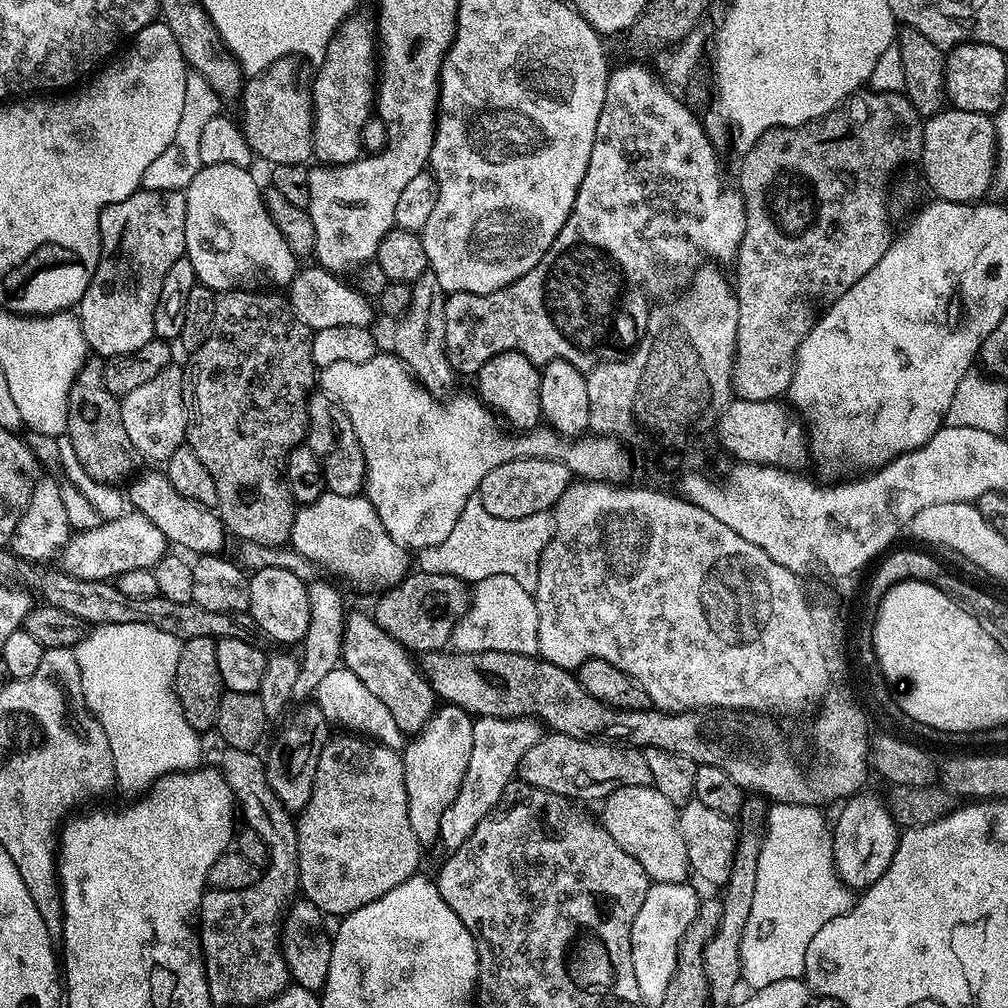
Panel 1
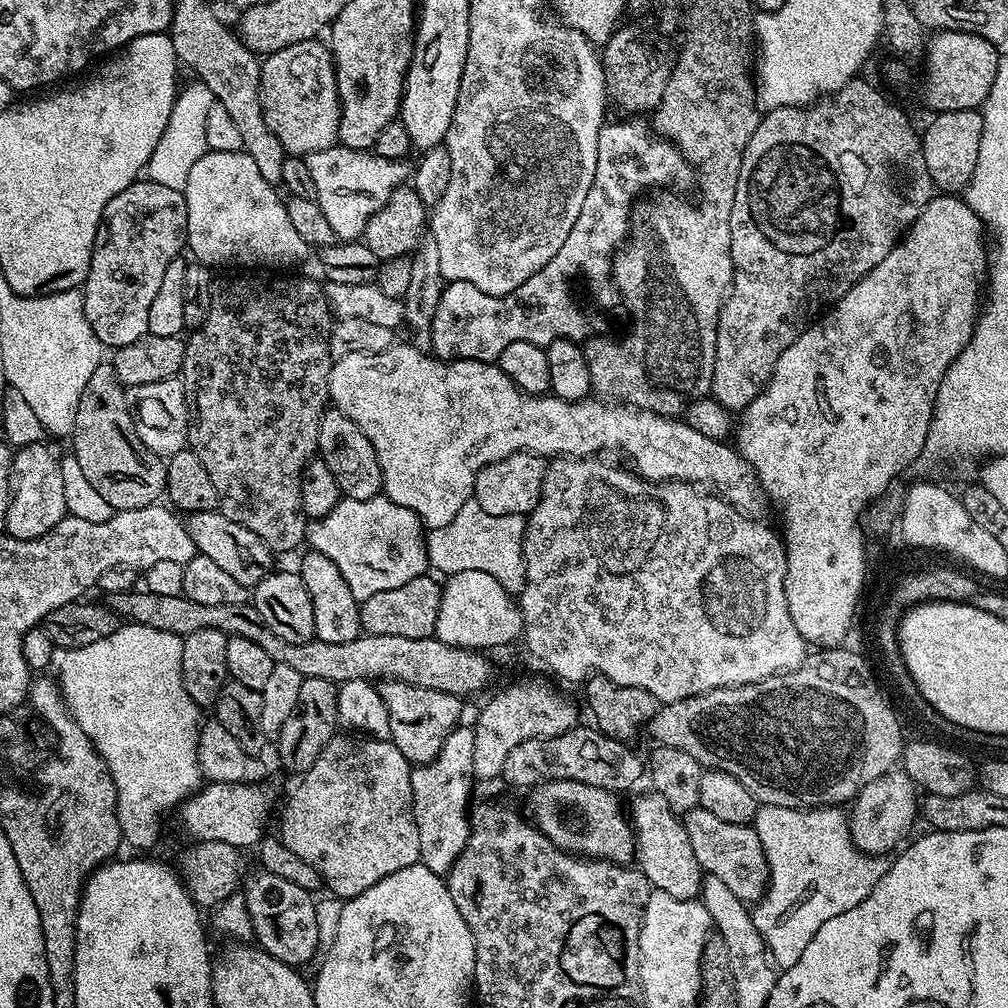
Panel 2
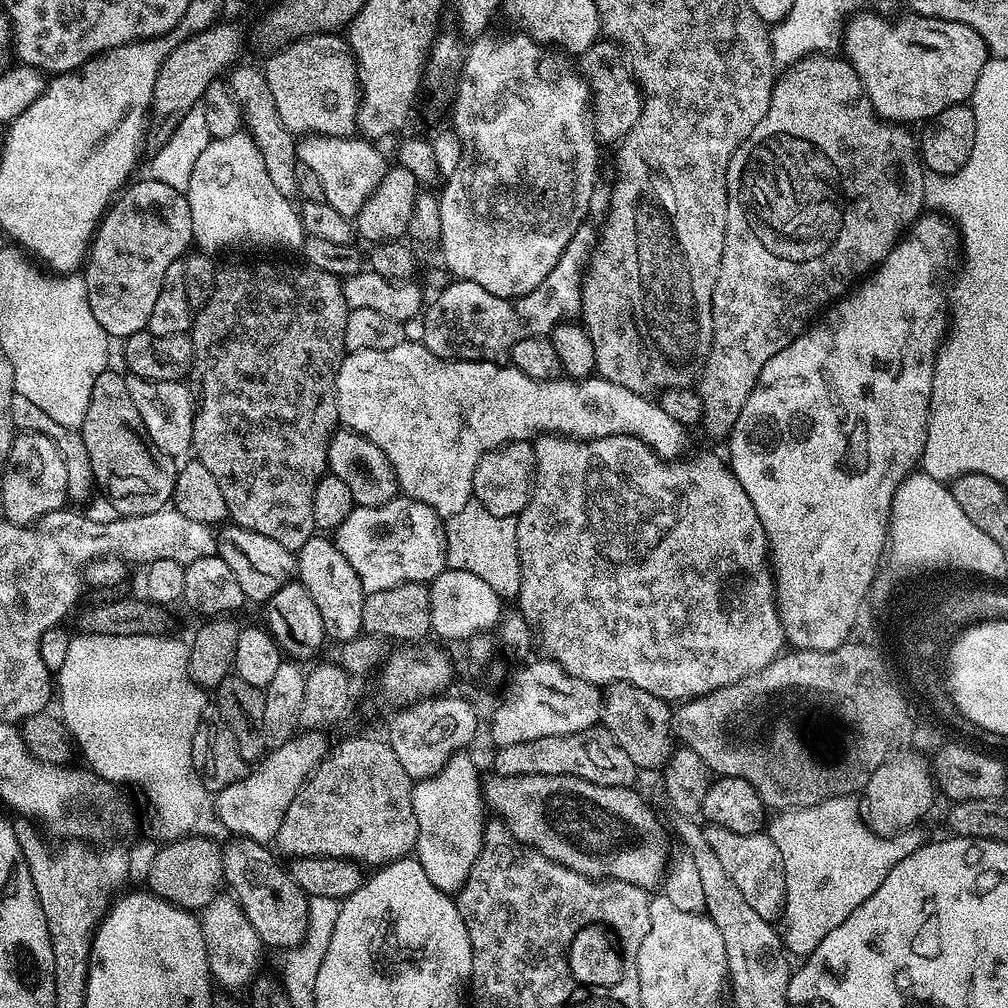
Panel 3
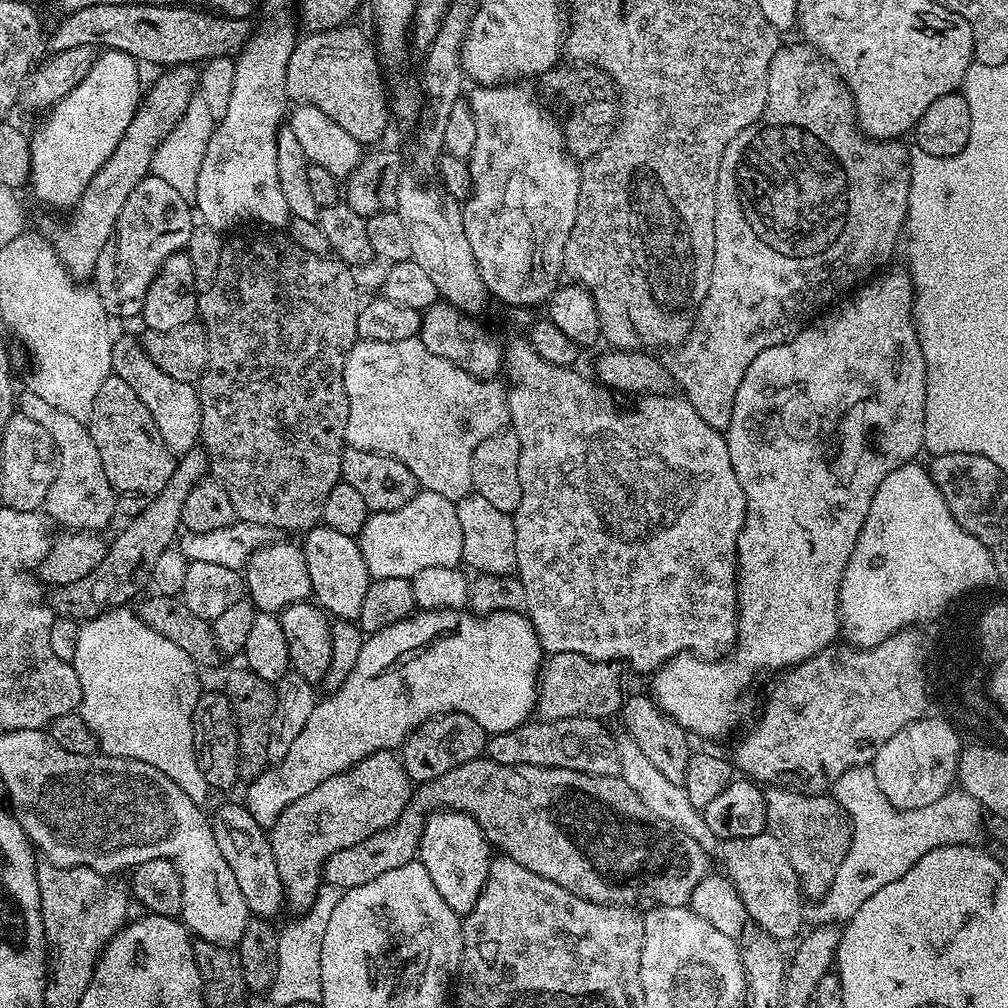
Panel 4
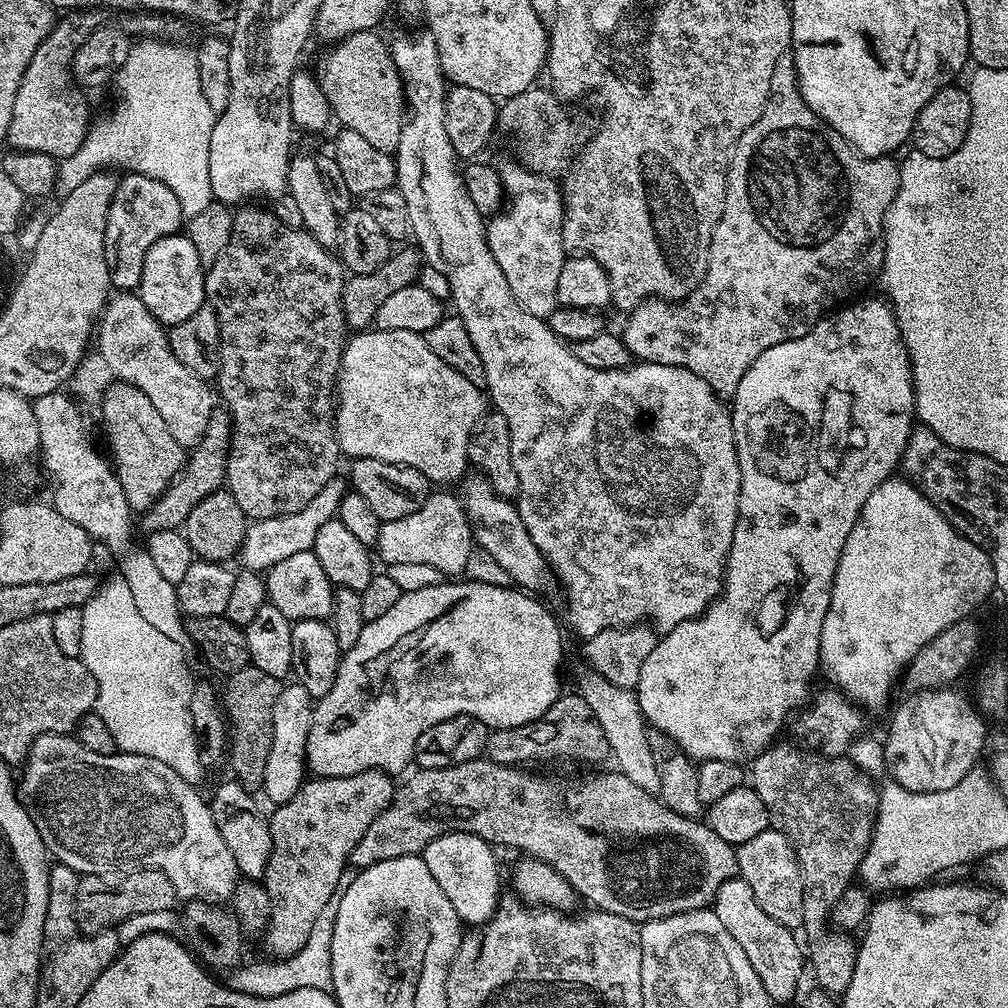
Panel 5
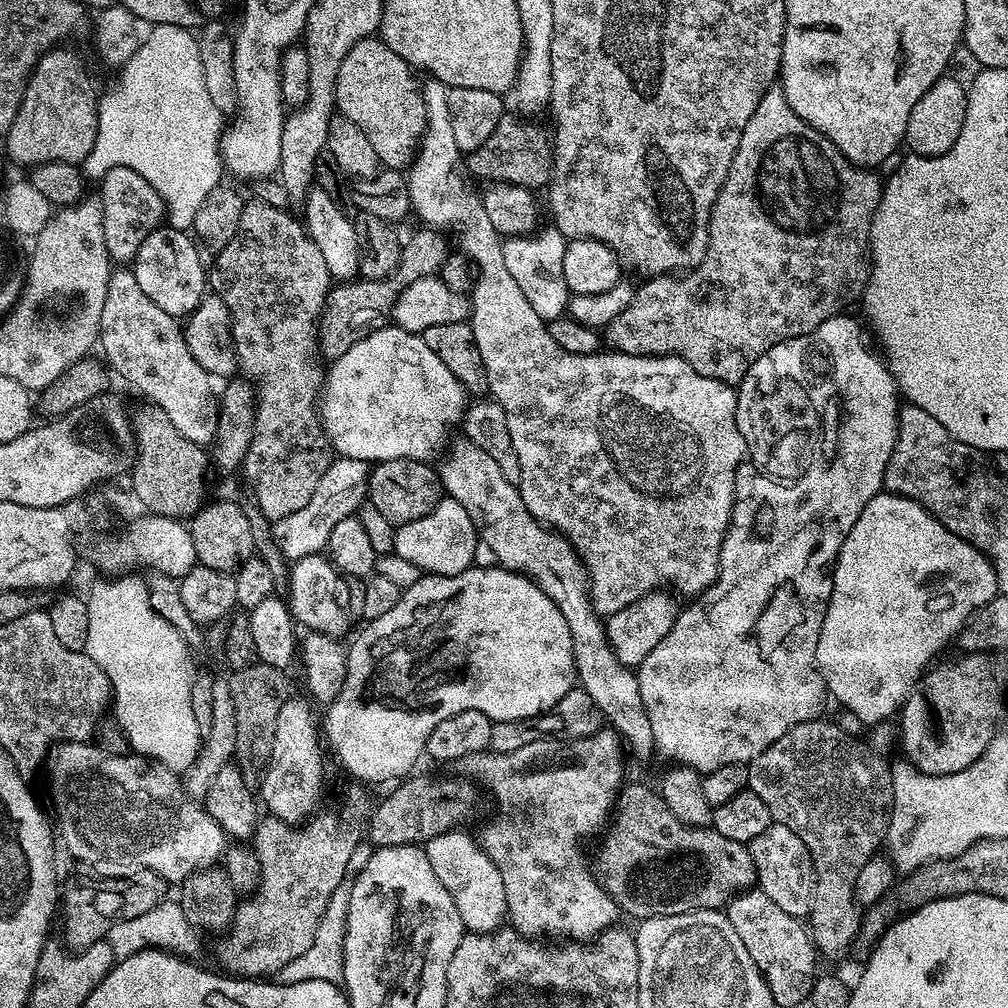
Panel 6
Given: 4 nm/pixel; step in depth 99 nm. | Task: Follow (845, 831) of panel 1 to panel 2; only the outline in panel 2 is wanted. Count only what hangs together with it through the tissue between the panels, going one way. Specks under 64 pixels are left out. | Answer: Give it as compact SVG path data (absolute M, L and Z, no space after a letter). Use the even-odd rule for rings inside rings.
M893 770L874 778L850 804L848 835L852 844L867 856L883 856L891 853L891 848L901 847L900 839L907 834L918 820L918 789L902 770Z

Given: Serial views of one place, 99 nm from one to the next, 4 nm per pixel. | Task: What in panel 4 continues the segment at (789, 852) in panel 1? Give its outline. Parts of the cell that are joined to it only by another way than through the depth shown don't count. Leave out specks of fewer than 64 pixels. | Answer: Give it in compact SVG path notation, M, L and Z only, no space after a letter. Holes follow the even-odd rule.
M868 766L846 770L836 779L834 799L850 821L850 839L830 890L819 897L816 924L847 922L866 898L878 894L882 886L890 886L894 878L902 878L922 854L930 854L938 846L979 841L980 823L986 819L977 800L962 790L950 791L938 798L938 802L930 802L930 806L918 806L914 810L896 808L886 802Z

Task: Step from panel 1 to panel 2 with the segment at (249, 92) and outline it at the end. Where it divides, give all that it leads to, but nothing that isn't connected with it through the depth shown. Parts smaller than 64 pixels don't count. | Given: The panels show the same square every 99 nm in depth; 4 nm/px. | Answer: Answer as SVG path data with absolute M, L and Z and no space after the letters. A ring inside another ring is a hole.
M312 39L300 41L296 45L286 46L285 49L278 50L277 53L265 55L260 66L260 105L262 106L262 114L266 118L266 126L274 134L274 138L278 138L278 142L282 142L285 153L290 156L303 158L315 152L331 148L337 143L340 134L340 99L338 98L338 86L336 85L336 67L332 61L329 45L320 43L319 39Z

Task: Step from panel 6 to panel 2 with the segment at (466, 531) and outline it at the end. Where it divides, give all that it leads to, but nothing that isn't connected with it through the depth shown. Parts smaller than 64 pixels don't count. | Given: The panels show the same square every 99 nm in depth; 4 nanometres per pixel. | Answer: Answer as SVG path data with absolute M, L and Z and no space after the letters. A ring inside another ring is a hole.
M381 494L369 500L341 498L325 517L309 523L306 544L338 566L350 594L361 601L425 575L430 568L425 537L426 529L414 510L406 510Z

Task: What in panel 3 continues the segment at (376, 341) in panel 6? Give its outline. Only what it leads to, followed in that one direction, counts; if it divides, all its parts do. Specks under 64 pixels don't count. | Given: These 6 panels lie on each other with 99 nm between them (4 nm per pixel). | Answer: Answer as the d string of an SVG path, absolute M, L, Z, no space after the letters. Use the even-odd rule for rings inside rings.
M405 342L394 346L390 350L358 350L357 352L348 352L344 361L340 364L340 369L336 375L336 405L340 415L340 424L349 432L356 432L359 436L364 436L378 450L382 450L390 458L390 462L396 467L396 480L400 483L400 492L409 496L411 500L426 502L441 518L447 518L466 506L468 500L473 499L472 479L474 478L474 466L478 466L478 458L490 450L500 448L509 440L528 440L532 433L548 433L567 435L579 440L597 440L606 436L633 436L638 438L643 444L651 444L655 451L661 454L669 454L680 444L686 432L685 425L678 423L655 399L647 395L626 390L626 386L618 386L618 382L603 380L598 375L584 377L583 380L574 380L571 378L557 378L555 380L535 380L530 378L530 374L522 374L522 370L511 366L501 366L494 360L443 360L438 358L423 342Z

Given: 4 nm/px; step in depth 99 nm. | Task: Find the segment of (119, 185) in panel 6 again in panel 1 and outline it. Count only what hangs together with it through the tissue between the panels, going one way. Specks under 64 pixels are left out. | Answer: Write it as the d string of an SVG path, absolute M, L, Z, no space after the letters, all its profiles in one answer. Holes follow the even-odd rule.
M135 192L130 198L122 202L114 202L106 206L100 215L100 257L98 266L94 270L94 278L90 278L90 286L86 286L86 294L82 294L78 305L78 315L82 326L82 334L85 335L85 342L95 355L101 358L117 356L118 354L130 354L130 350L138 350L146 346L156 336L154 330L154 310L158 306L158 294L162 294L162 281L165 280L170 266L178 262L178 258L184 255L186 246L186 198L184 192Z

